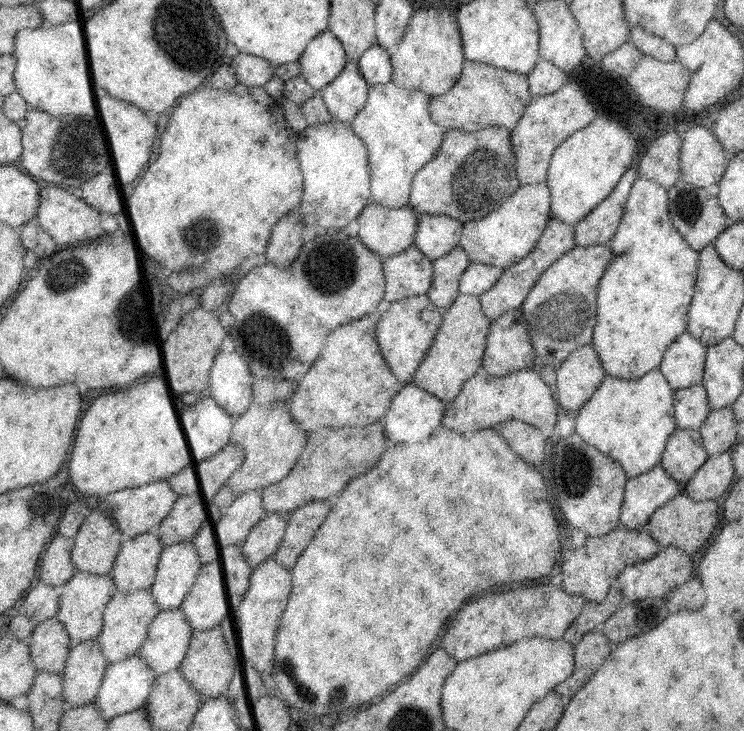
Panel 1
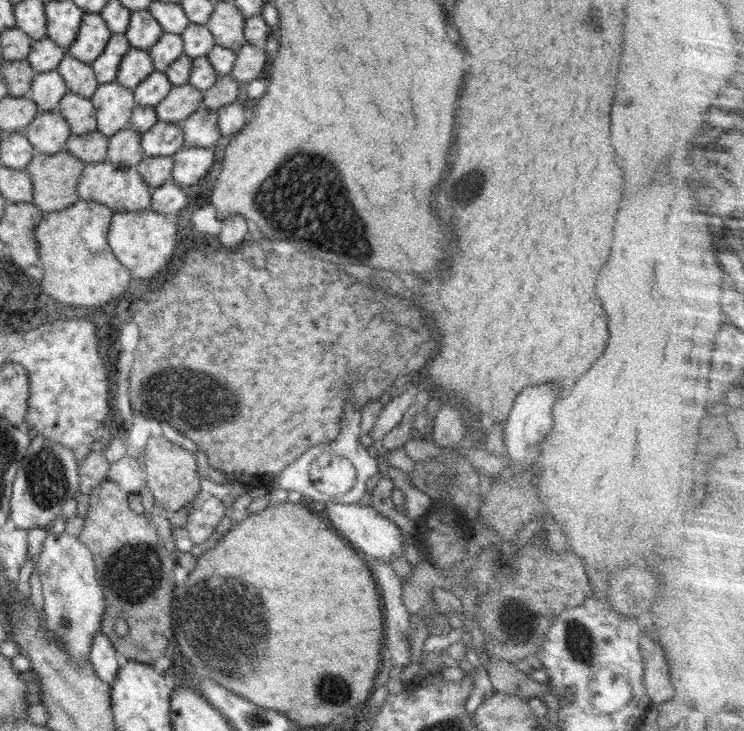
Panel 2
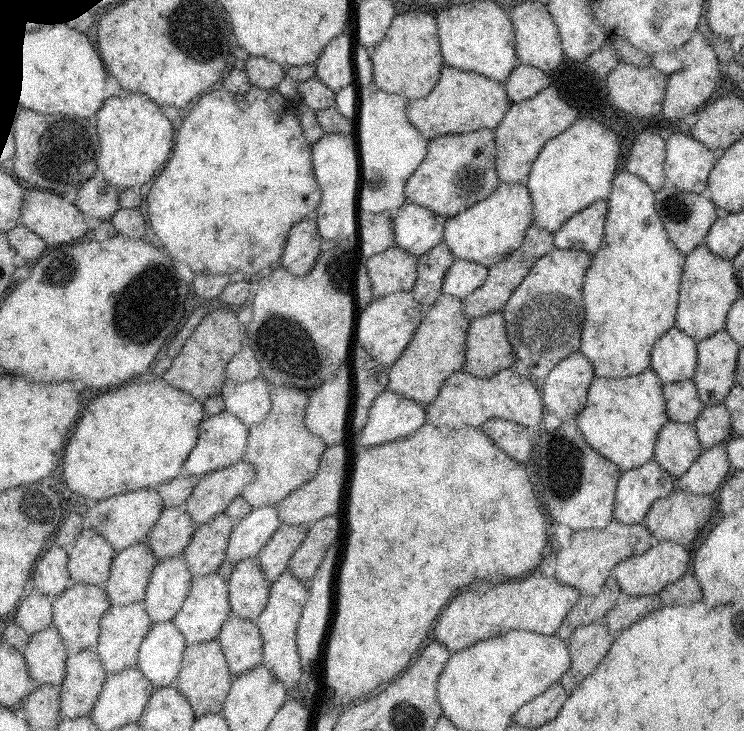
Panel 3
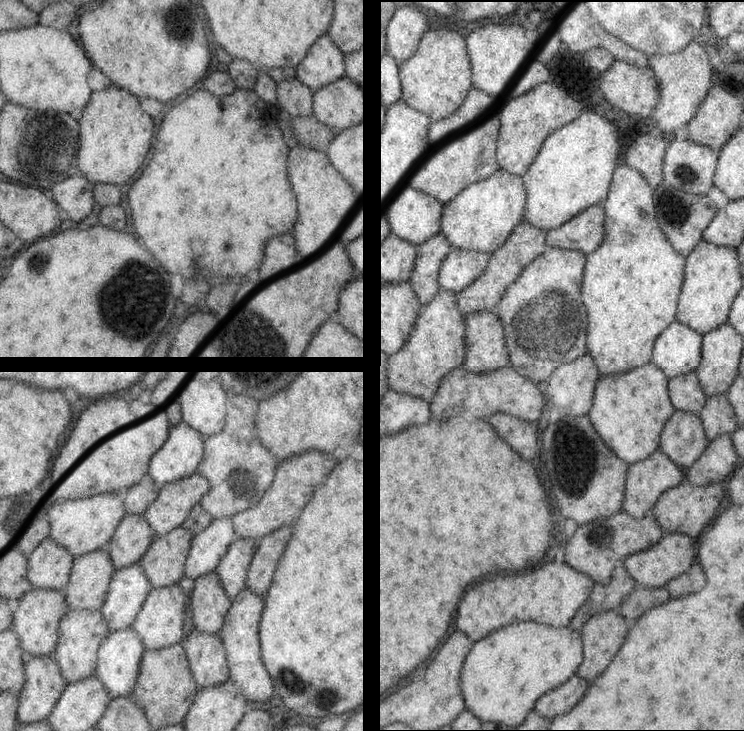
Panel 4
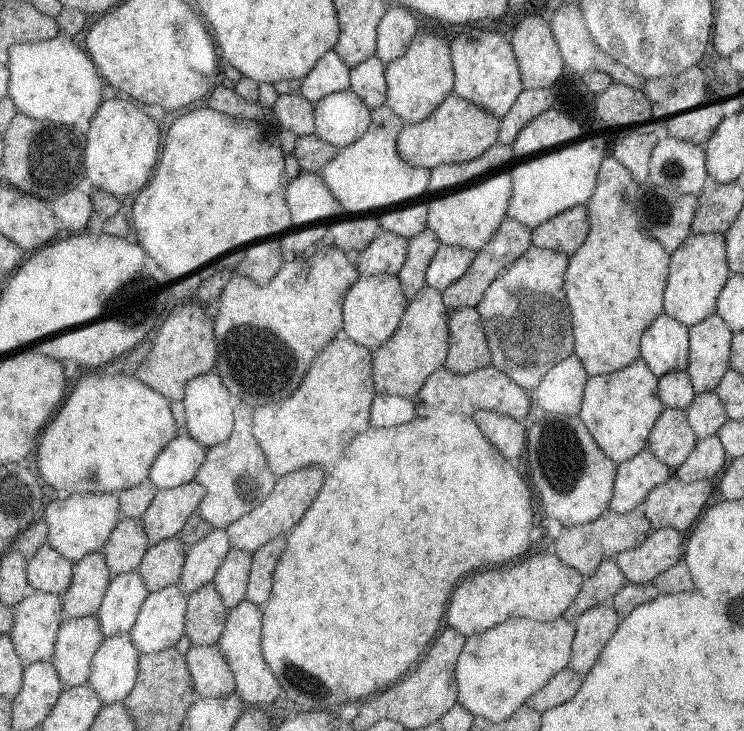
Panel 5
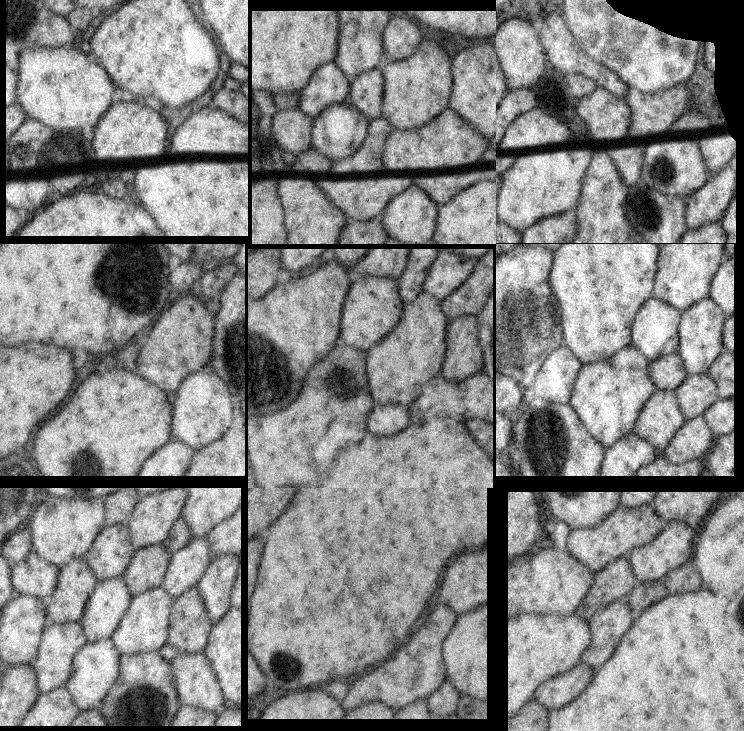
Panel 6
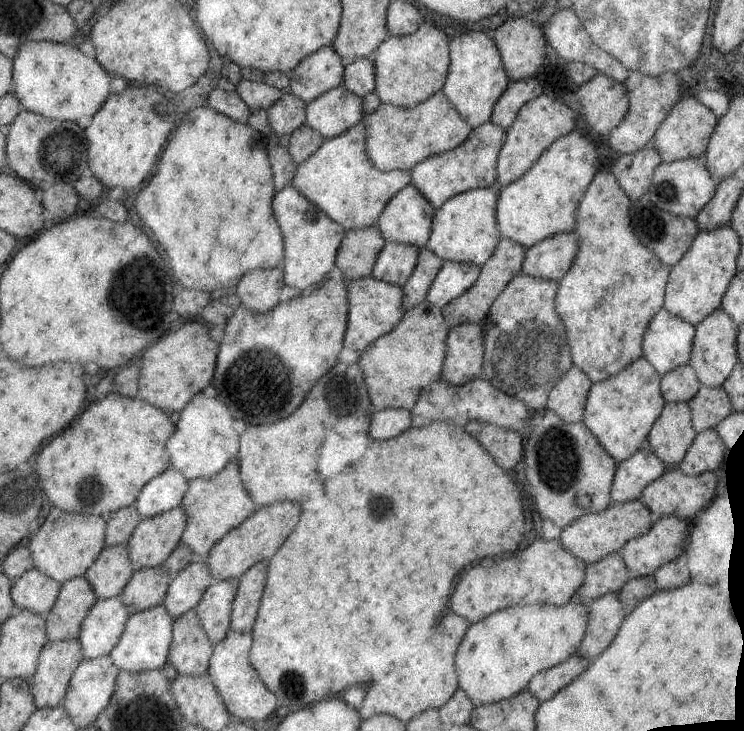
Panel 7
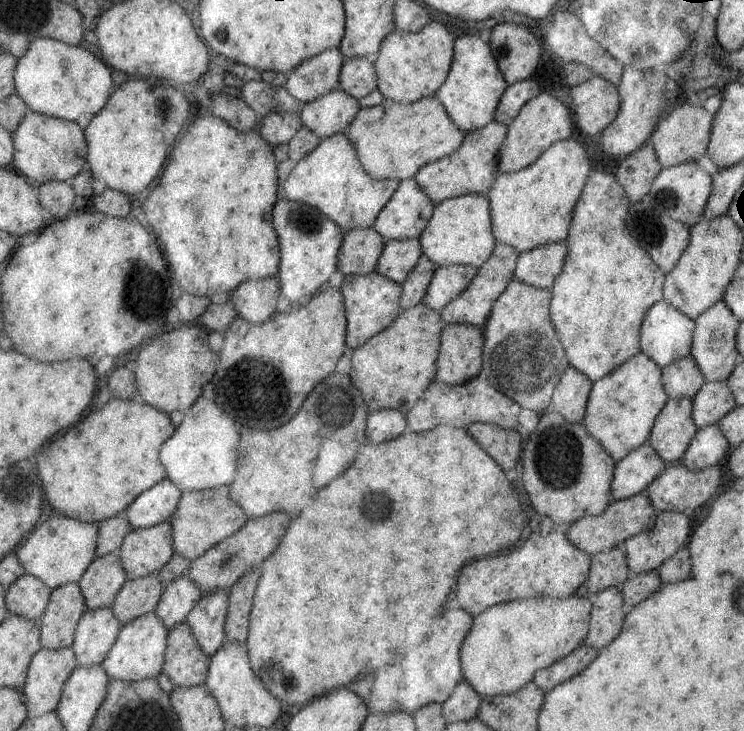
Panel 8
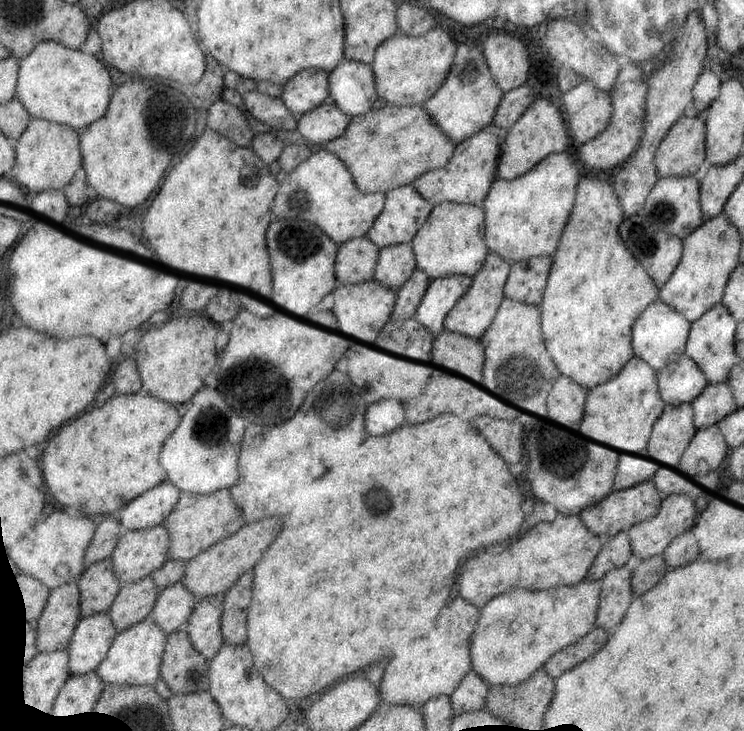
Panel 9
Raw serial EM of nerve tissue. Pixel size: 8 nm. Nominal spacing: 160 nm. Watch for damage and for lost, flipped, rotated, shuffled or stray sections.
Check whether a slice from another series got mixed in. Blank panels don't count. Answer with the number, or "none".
2

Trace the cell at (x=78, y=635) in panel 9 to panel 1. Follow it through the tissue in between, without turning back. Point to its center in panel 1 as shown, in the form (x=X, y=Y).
(x=180, y=564)

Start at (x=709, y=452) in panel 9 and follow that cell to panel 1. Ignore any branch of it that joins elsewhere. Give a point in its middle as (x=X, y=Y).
(x=715, y=476)

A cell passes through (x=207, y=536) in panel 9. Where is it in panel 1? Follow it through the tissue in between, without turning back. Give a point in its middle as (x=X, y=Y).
(x=273, y=438)

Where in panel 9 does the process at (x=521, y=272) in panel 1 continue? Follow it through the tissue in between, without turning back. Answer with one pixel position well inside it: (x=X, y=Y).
(x=472, y=314)

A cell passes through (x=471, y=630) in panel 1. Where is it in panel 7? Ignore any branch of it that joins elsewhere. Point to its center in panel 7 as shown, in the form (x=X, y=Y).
(x=546, y=574)

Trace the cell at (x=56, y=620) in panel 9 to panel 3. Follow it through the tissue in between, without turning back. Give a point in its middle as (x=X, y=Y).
(x=136, y=567)

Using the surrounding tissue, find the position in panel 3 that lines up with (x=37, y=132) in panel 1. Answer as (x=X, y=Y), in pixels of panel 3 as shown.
(x=33, y=134)

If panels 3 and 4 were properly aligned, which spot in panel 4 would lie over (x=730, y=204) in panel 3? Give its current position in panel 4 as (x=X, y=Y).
(x=740, y=200)

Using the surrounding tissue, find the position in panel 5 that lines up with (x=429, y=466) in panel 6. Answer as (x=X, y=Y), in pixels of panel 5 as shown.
(x=430, y=459)

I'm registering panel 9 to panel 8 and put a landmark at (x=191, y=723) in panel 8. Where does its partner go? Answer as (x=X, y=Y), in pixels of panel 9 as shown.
(x=192, y=720)

